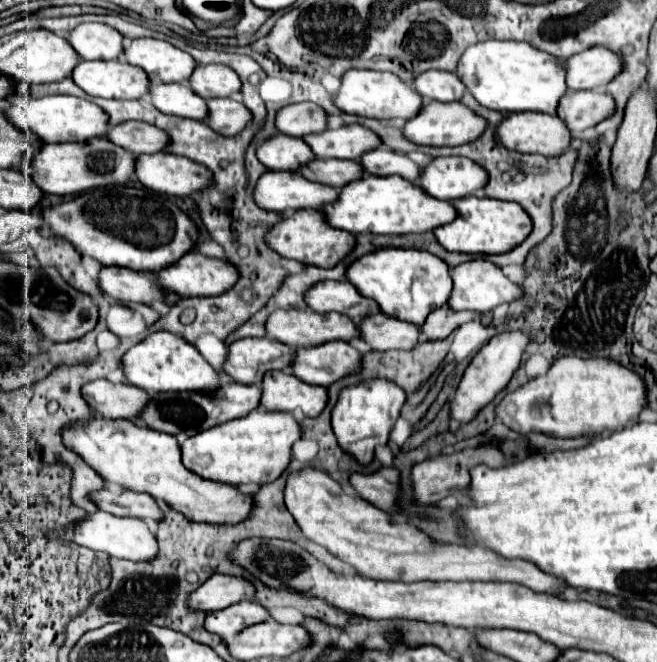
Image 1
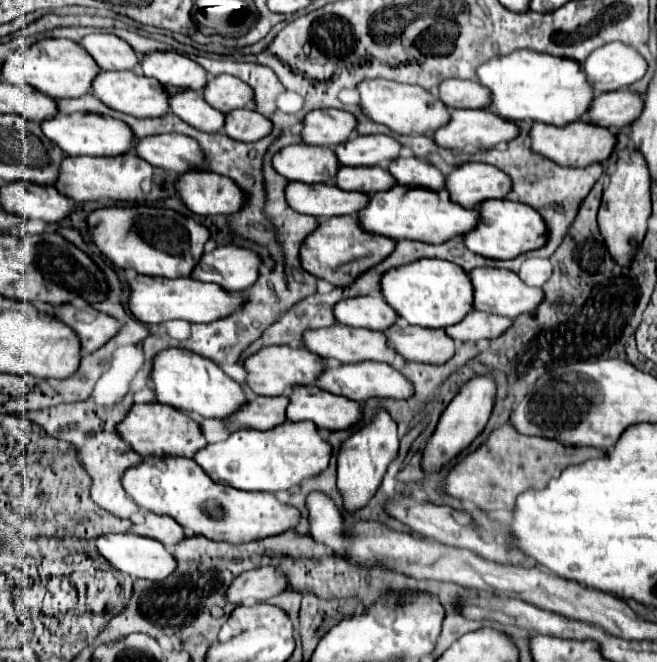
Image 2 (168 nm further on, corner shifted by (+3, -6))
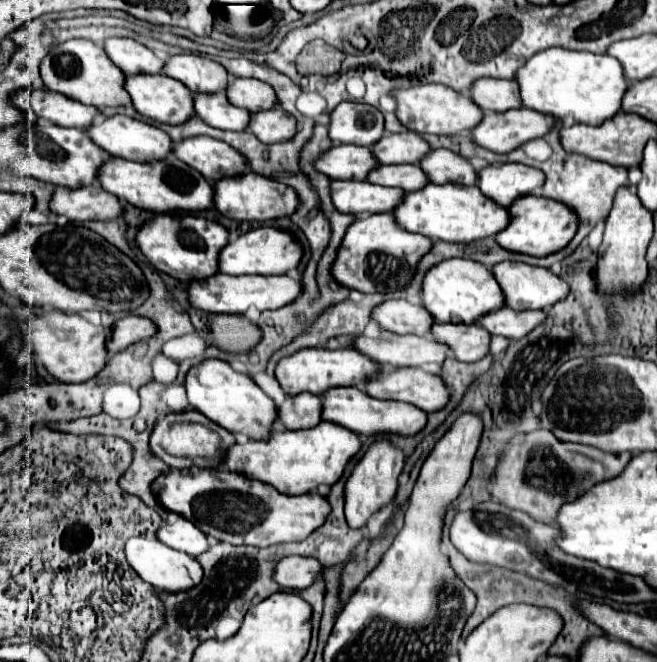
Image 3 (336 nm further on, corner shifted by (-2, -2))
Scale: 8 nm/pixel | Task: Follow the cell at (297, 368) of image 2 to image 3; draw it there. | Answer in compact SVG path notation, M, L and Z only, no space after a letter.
M300 349L288 357L282 357L276 363L276 379L280 387L288 395L298 393L314 393L322 395L326 389L342 387L342 385L354 385L360 379L372 375L378 369L376 363L372 363L366 355L360 355L356 349Z

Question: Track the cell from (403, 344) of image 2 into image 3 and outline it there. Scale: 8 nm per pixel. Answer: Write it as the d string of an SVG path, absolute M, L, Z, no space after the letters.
M434 323L430 335L438 343L446 343L458 361L478 361L488 353L490 335L478 325Z

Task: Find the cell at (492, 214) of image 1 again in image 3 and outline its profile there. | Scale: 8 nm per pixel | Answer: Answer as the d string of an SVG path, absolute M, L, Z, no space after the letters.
M540 195L518 197L508 207L508 213L510 213L508 227L502 229L500 233L496 233L494 239L502 249L518 251L518 253L526 253L526 255L544 257L548 253L554 253L554 251L566 247L568 241L574 237L576 227L578 227L578 219L576 219L572 209L568 209L566 205L562 205L558 201L540 197Z

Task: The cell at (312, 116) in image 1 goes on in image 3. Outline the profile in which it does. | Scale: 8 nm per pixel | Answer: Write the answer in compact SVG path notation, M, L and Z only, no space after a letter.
M344 101L340 103L332 113L330 113L330 125L328 125L328 135L334 145L342 143L352 143L352 145L362 145L362 147L372 147L382 135L384 135L384 119L378 109L366 103L354 103L354 101Z

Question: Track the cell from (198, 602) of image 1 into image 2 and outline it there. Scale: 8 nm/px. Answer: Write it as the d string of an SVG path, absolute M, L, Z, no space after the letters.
M259 567L243 573L227 591L227 599L235 605L241 603L259 603L287 591L289 581L285 575L279 575L275 567Z

